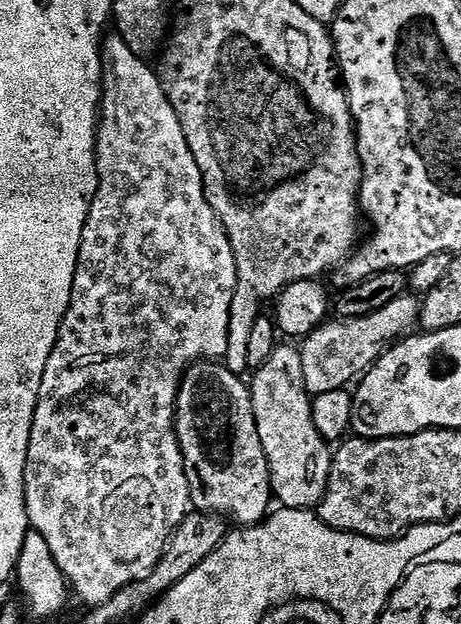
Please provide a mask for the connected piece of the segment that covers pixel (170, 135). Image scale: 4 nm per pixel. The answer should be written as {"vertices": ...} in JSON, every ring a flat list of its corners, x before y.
{"vertices":[[117,32,107,33,106,36,107,38,105,39,103,37,100,42,100,53,102,56,102,100,98,116,98,133,94,143,96,168,98,169,98,191,96,192,96,196,90,201,88,220,84,224,84,236,80,240,80,256,78,257,76,276,72,284,72,300,68,304,68,312,60,324,60,332,58,333,56,344,52,348,52,356,48,356,48,364,44,368,44,376,40,384,40,396,38,397,36,412,32,420,32,436,28,440,28,460,24,468,24,500,26,501,26,515,30,521,30,529,33,533,44,536,44,541,48,543,48,549,52,552,52,556,56,560,60,572,66,578,69,589,73,593,75,590,78,593,79,600,87,602,87,607,90,608,112,600,112,596,116,596,116,592,120,592,120,588,124,588,128,584,139,582,148,577,160,564,160,560,166,551,166,545,170,543,170,537,178,531,178,525,185,520,187,514,191,513,192,503,190,500,190,485,188,484,188,476,186,475,186,465,180,452,178,434,174,430,174,405,178,399,178,386,182,383,182,376,186,373,190,365,199,360,225,359,226,353,228,352,228,316,232,308,232,296,236,292,236,284,238,283,238,277,236,276,236,256,232,252,232,244,228,240,226,230,216,216,212,204,208,204,208,196,204,192,204,184,200,176,200,168,196,164,196,156,192,156,192,148,188,148,188,140,184,136,184,128,180,128,180,120,176,116,176,110,172,108,172,104,168,104,168,96,164,96,164,88,160,84,155,67,149,61,137,58,132,52,132,48,128,48,128,44,124,44,124,40]]}

